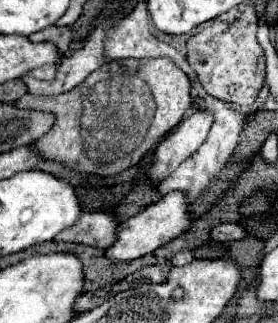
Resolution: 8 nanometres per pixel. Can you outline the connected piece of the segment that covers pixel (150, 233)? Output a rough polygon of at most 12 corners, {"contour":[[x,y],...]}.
{"contour":[[168,193],[116,229],[104,251],[126,263],[190,227],[186,197]]}

